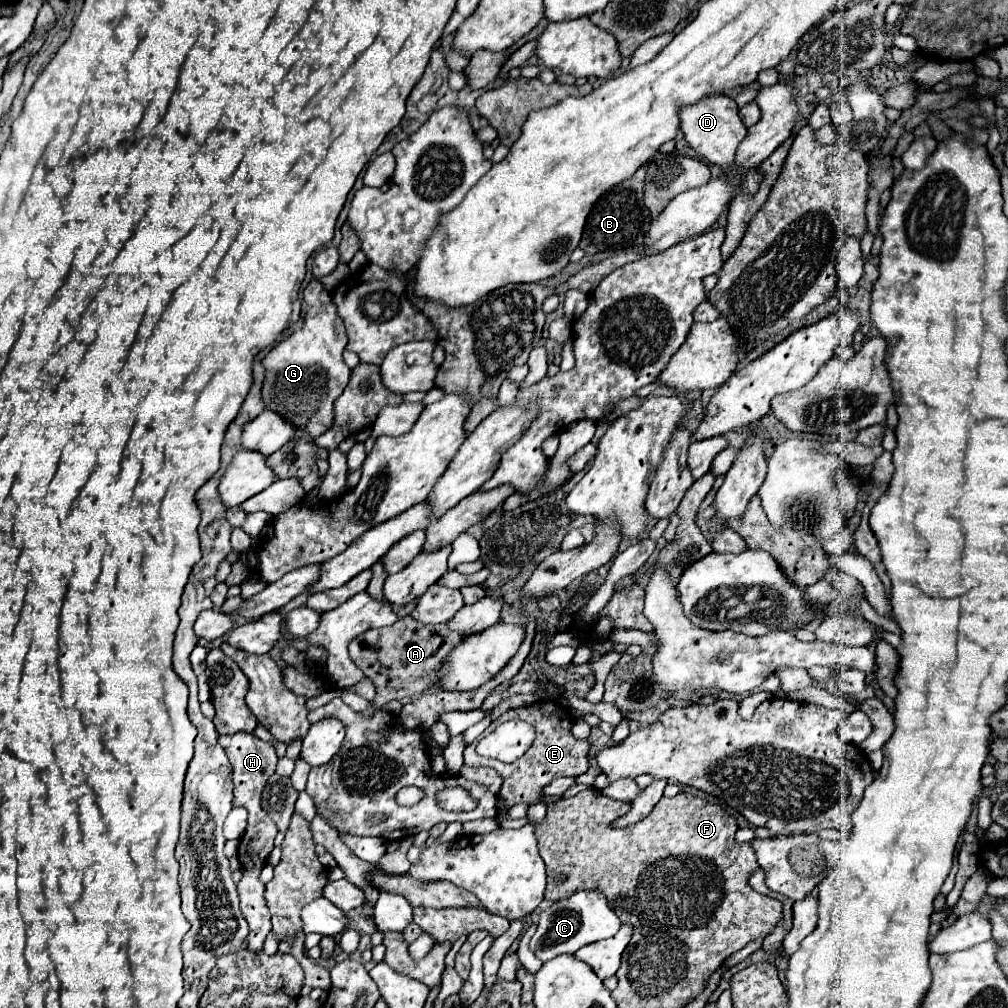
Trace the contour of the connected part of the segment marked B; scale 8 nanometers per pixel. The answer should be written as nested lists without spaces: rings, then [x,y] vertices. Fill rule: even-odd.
[[[642,166],[640,170],[636,170],[636,174],[632,178],[628,178],[628,180],[620,182],[620,186],[614,186],[612,190],[608,190],[592,206],[592,210],[588,214],[588,222],[584,226],[582,240],[580,240],[580,248],[586,254],[598,254],[604,250],[618,250],[618,248],[636,248],[644,242],[644,236],[652,222],[650,212],[644,206],[644,194],[642,194],[644,176],[646,176],[646,168]]]

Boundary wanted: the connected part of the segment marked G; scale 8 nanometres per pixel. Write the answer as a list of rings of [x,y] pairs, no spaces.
[[[312,280],[304,290],[304,302],[304,326],[278,342],[262,360],[262,366],[266,368],[262,400],[268,410],[312,434],[312,438],[318,438],[328,426],[332,426],[332,406],[350,380],[350,368],[342,360],[346,330],[330,294],[320,282]]]

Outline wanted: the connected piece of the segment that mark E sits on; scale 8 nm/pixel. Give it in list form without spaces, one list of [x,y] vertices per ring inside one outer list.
[[[540,700],[534,702],[530,706],[520,706],[516,710],[508,710],[506,712],[508,720],[524,720],[528,724],[536,726],[536,740],[530,746],[530,750],[526,752],[526,756],[522,756],[520,760],[512,762],[512,764],[504,764],[492,758],[482,758],[476,754],[476,742],[468,744],[464,750],[464,764],[468,766],[490,766],[496,768],[496,772],[504,778],[502,790],[500,790],[500,798],[506,800],[508,808],[512,808],[514,804],[526,802],[526,804],[536,804],[538,798],[542,796],[542,788],[546,784],[550,784],[552,780],[560,778],[560,776],[580,776],[588,770],[588,750],[590,750],[590,740],[578,740],[572,736],[570,728],[574,722],[574,716],[570,714],[570,710],[554,700]]]

